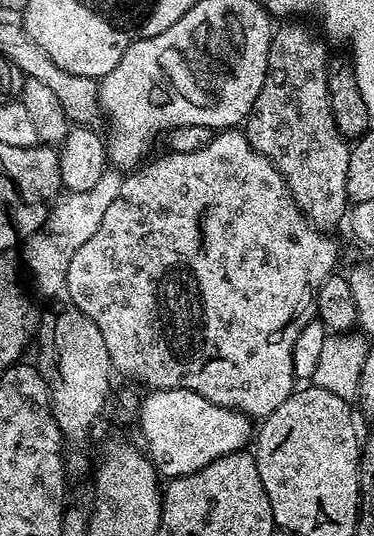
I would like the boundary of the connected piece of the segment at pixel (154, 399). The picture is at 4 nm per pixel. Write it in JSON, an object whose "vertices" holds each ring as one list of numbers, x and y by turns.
{"vertices":[[152,389,147,394,138,403,143,446,165,480,198,473,198,469,210,465,210,461,218,461,218,457,245,450,253,438,254,423,249,416,231,407,214,405,190,389]]}

